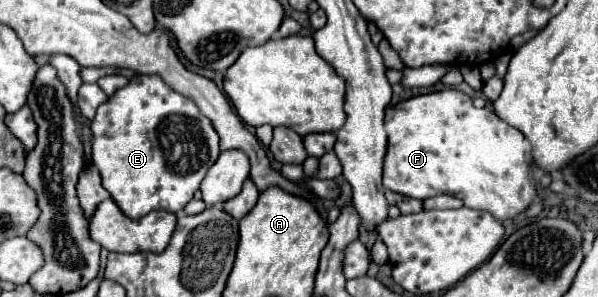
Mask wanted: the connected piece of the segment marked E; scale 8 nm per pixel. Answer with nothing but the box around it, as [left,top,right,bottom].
[91,76,219,218]

